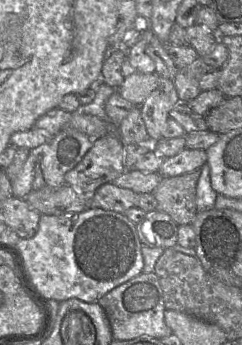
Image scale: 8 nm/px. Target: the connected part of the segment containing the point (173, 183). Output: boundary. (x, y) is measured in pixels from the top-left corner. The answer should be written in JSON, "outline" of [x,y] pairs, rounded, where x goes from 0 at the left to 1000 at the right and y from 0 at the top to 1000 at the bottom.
{"outline":[[[826,490],[789,501],[669,516],[628,562],[649,580],[649,609],[694,620],[736,652],[793,652],[814,623],[810,542],[826,516]]]}

